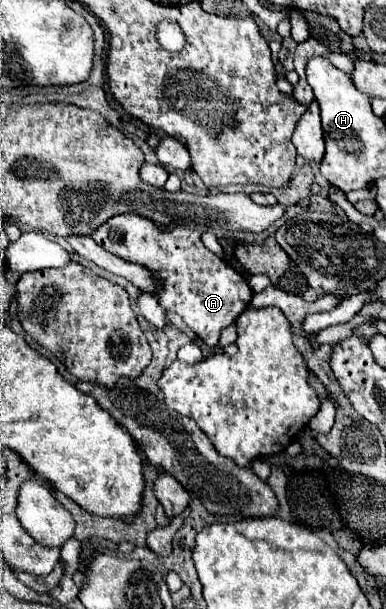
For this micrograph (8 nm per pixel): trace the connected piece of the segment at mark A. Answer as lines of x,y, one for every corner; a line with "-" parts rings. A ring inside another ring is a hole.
119,214
99,226
91,238
111,254
153,270
161,280
161,290
157,292
161,306
167,312
177,312
207,346
217,346
221,330
233,324
251,302
253,292
247,280
203,246
199,230
185,226
159,230
139,214

